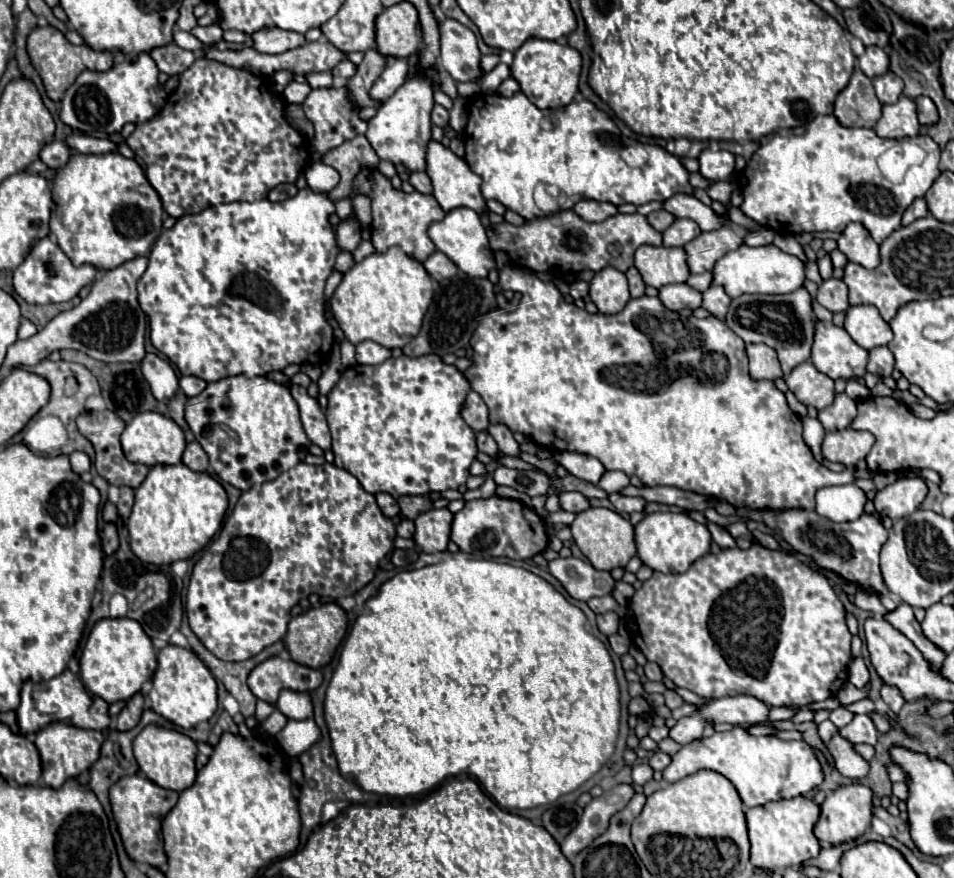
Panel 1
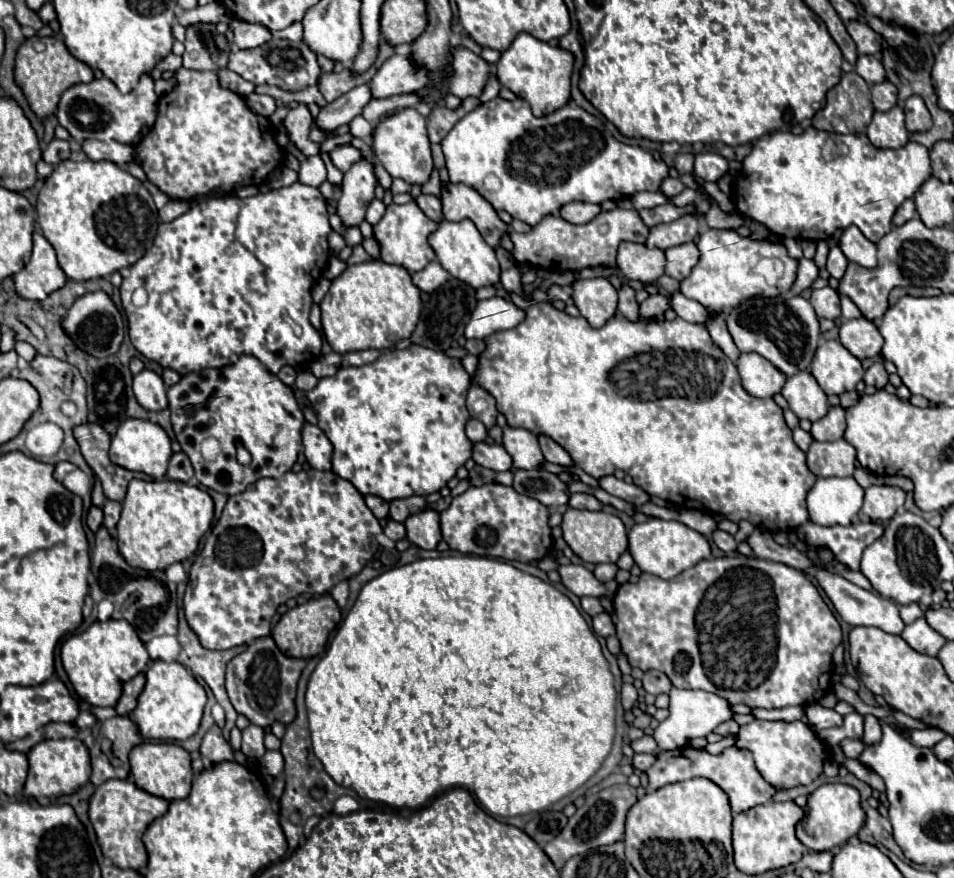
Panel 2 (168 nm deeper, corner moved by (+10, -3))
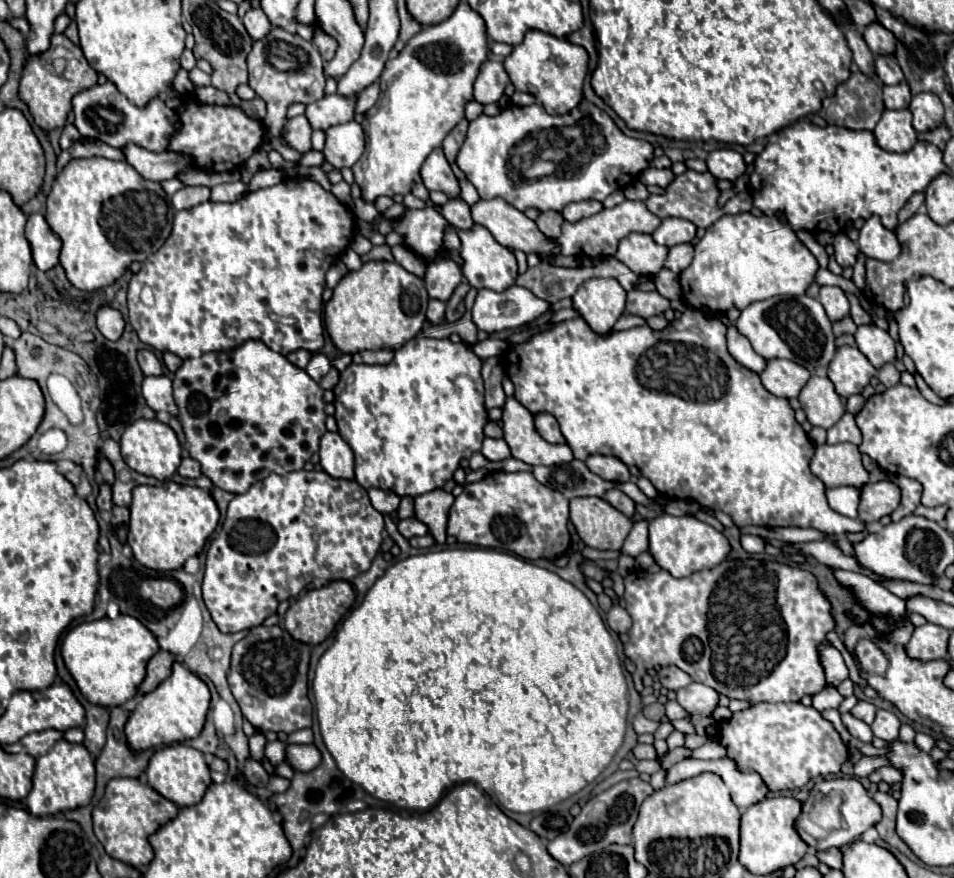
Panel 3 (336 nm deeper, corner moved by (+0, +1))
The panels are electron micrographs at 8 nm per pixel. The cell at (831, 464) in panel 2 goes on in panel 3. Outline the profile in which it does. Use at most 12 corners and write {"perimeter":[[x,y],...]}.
{"perimeter":[[822,444],[810,470],[826,488],[864,486],[856,444]]}

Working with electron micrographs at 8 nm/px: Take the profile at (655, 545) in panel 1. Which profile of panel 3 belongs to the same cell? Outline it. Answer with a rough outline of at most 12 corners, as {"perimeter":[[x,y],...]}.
{"perimeter":[[694,516],[648,522],[650,554],[674,578],[718,566],[726,536]]}

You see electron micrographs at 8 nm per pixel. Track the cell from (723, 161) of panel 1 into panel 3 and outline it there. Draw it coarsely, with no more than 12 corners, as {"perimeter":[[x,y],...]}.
{"perimeter":[[730,148],[706,158],[714,178],[740,178],[746,170],[742,154]]}

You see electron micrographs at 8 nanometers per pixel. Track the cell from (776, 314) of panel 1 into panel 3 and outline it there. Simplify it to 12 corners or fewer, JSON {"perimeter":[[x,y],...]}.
{"perimeter":[[772,296],[740,312],[736,328],[762,358],[810,374],[836,352],[816,298]]}

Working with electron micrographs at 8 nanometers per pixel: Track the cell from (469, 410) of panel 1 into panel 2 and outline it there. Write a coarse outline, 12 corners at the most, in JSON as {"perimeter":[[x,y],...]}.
{"perimeter":[[470,418],[466,426],[468,438],[476,442],[486,440],[488,430],[480,420]]}

